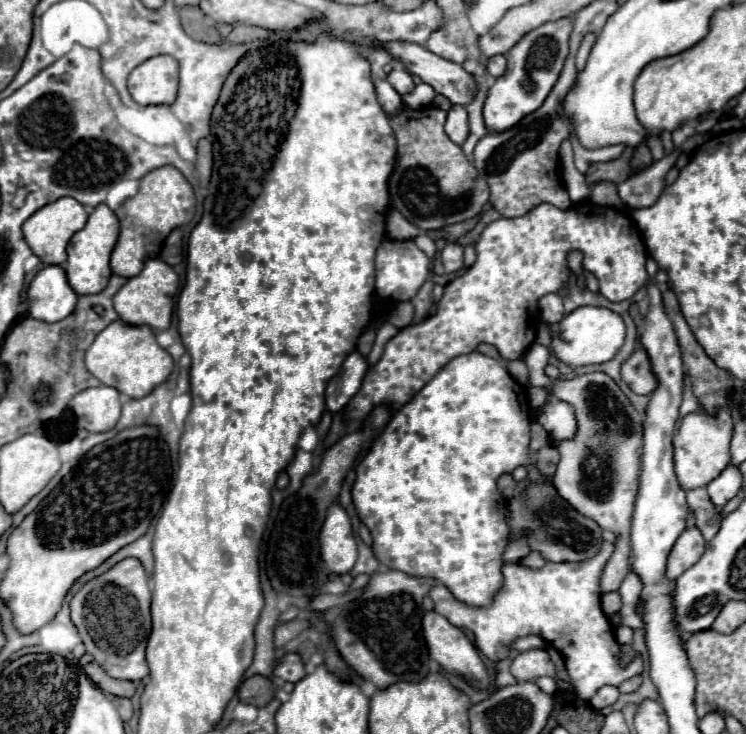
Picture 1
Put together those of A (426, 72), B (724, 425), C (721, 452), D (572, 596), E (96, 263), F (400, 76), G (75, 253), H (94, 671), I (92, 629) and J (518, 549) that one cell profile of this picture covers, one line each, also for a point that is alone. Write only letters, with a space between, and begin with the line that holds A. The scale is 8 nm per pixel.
A
B C
D
E G
F
H
I
J

